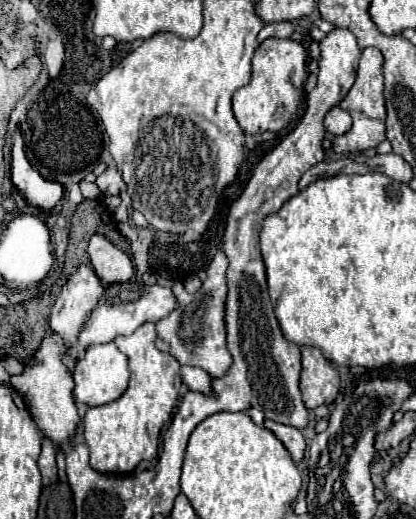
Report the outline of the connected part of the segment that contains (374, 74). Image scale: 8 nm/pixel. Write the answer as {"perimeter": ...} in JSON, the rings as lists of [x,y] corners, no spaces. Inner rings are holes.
{"perimeter":[[[365,48],[361,52],[359,68],[357,68],[357,78],[353,88],[347,92],[347,96],[341,100],[341,108],[347,110],[353,118],[353,126],[347,134],[337,136],[333,140],[333,150],[337,154],[343,152],[363,152],[367,148],[377,148],[379,142],[385,140],[385,96],[383,96],[383,54],[377,48]]]}

